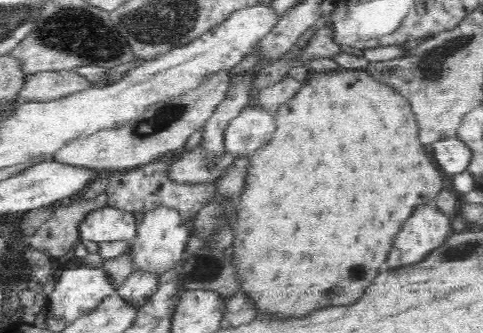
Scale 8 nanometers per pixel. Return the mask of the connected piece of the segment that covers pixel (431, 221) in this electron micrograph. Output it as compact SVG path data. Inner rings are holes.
M420 206L412 218L404 222L400 234L394 240L394 248L386 260L390 268L420 262L428 252L442 246L452 233L452 217L444 214L437 206Z

